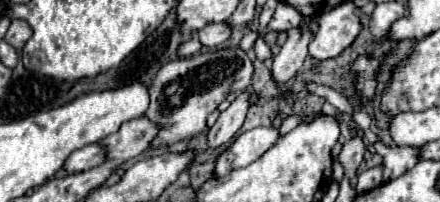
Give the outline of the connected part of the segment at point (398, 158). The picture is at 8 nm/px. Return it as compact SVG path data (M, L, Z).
M378 141L376 153L380 153L384 159L384 181L398 179L402 173L406 173L420 161L420 147L386 147Z

